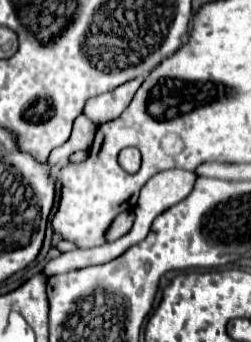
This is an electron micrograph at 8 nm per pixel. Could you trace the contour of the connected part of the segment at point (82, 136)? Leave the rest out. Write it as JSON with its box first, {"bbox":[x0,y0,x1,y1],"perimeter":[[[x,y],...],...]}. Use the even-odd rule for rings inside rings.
{"bbox":[48,114,97,166],"perimeter":[[[83,114],[77,116],[75,118],[75,124],[73,124],[71,138],[67,140],[67,144],[63,144],[61,148],[57,148],[57,150],[51,152],[48,157],[48,163],[53,166],[62,158],[67,158],[69,154],[73,154],[77,150],[87,150],[93,144],[95,130],[97,130],[97,126],[91,120],[87,120]]]}

